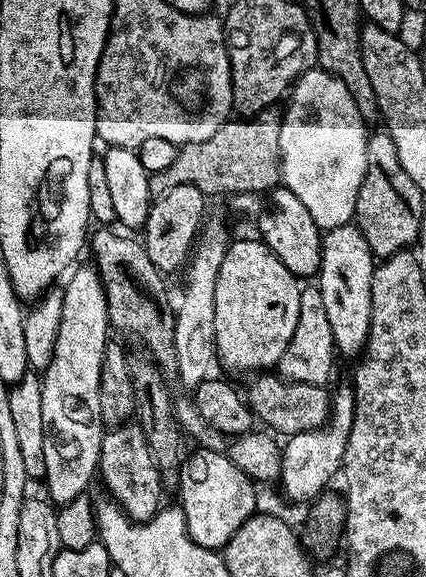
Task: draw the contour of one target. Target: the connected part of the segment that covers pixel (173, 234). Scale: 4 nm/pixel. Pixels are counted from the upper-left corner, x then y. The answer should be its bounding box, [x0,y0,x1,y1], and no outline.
[142,186,206,274]

